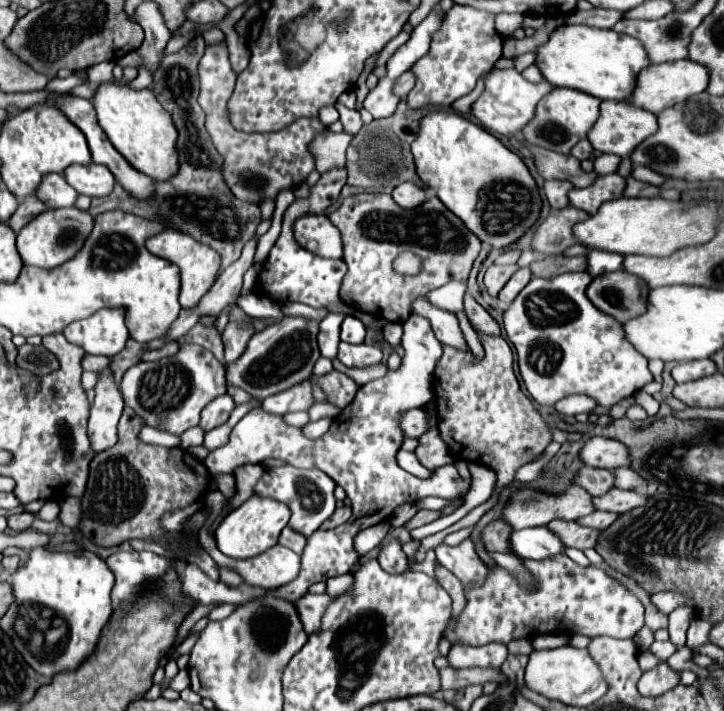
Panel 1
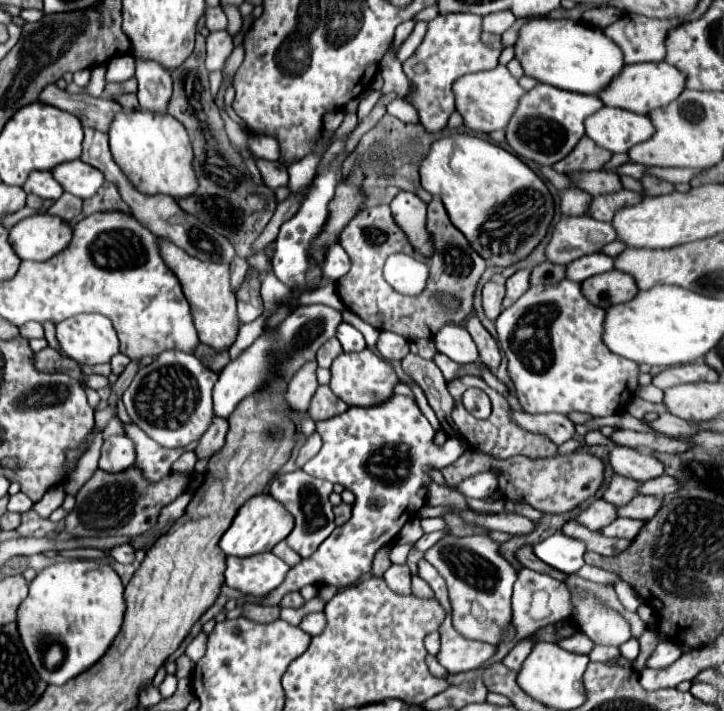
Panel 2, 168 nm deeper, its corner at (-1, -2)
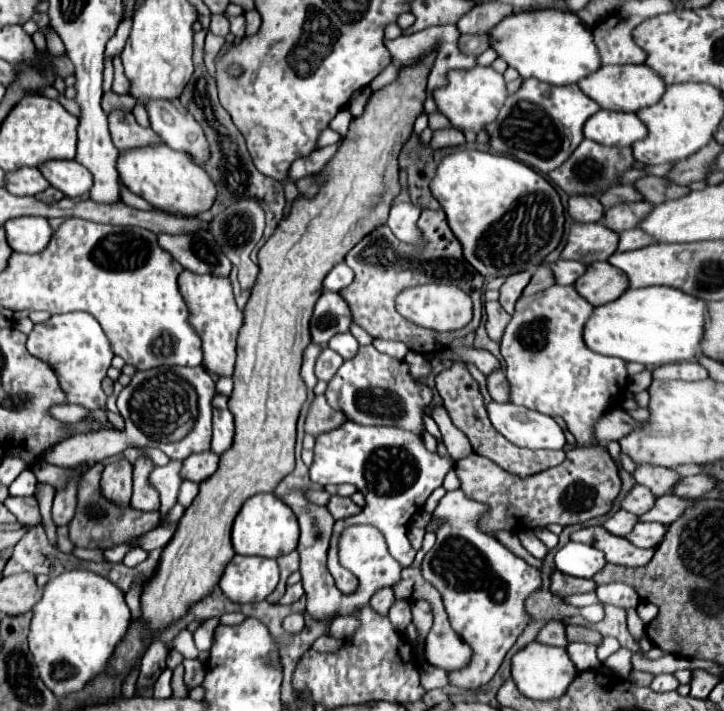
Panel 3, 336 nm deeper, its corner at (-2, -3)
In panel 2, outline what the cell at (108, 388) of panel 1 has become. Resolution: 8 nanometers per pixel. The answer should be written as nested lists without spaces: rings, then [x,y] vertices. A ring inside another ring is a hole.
[[[125,432],[109,434],[103,440],[101,458],[99,458],[101,470],[117,472],[117,470],[129,468],[133,462],[135,462],[135,448],[133,448],[133,442],[129,440],[129,436]]]

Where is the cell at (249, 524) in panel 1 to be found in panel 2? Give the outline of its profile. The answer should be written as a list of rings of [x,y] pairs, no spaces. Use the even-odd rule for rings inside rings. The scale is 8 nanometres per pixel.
[[[265,492],[265,494],[257,494],[257,496],[249,498],[239,508],[239,512],[233,518],[231,526],[223,534],[219,546],[221,546],[221,550],[227,556],[237,556],[237,558],[241,558],[241,556],[253,556],[253,554],[269,552],[277,542],[281,542],[283,538],[287,538],[291,530],[293,530],[293,516],[285,510],[285,506],[281,506],[281,502],[277,502],[275,498],[271,498]]]

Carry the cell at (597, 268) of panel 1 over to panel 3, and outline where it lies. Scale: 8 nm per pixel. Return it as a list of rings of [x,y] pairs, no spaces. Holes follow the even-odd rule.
[[[560,259],[560,261],[552,263],[550,269],[552,269],[554,279],[556,279],[558,285],[574,285],[576,279],[580,275],[584,275],[586,265],[582,265],[580,261],[564,261],[564,259]]]

